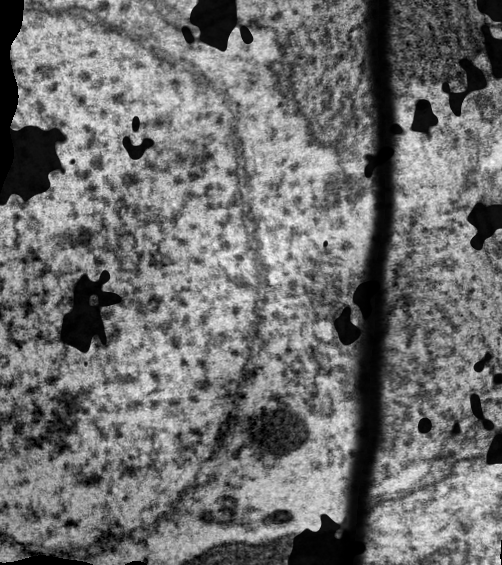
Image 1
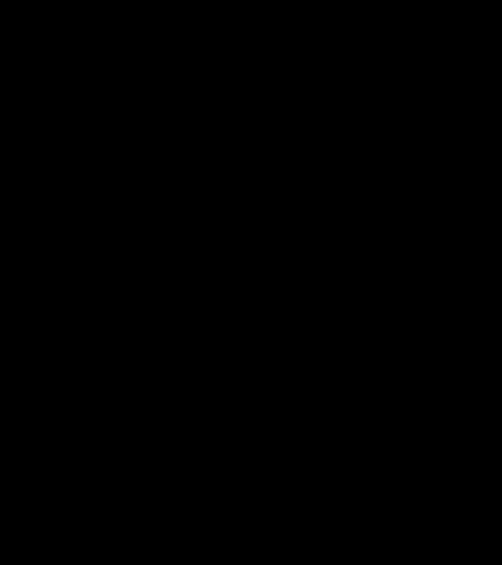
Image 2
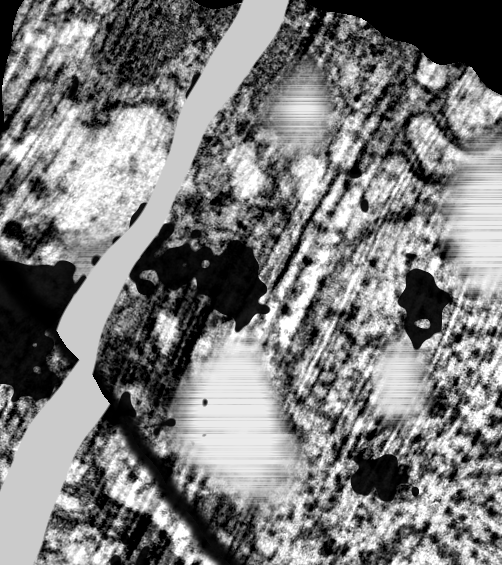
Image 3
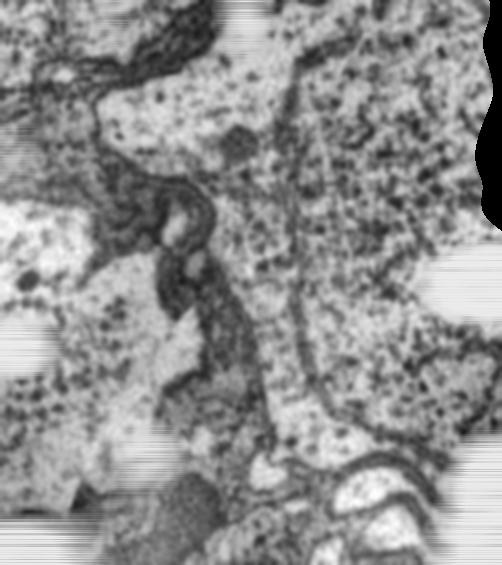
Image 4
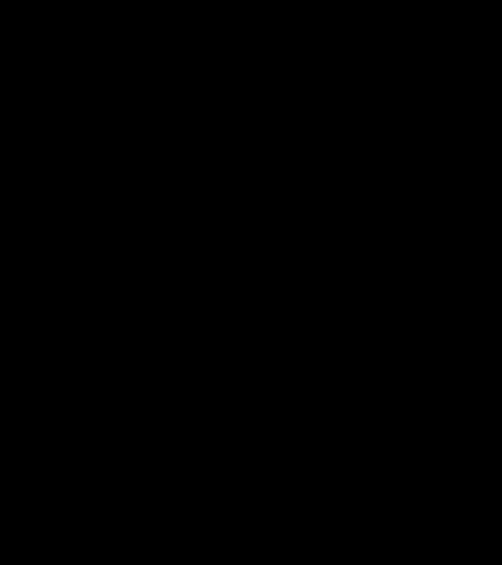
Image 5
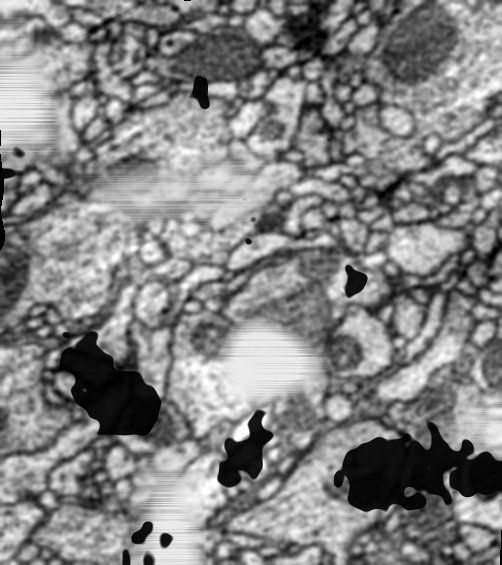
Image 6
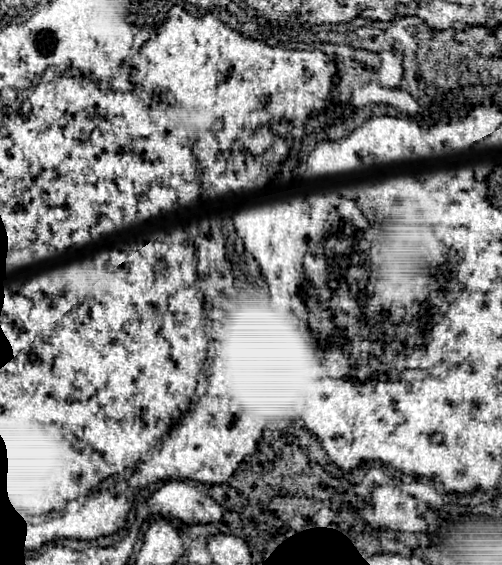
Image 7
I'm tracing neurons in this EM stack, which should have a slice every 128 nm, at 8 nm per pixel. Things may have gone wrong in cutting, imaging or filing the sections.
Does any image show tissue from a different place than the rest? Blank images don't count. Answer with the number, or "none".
6

